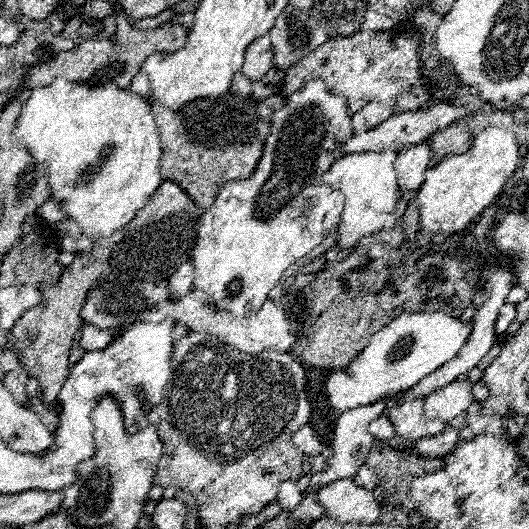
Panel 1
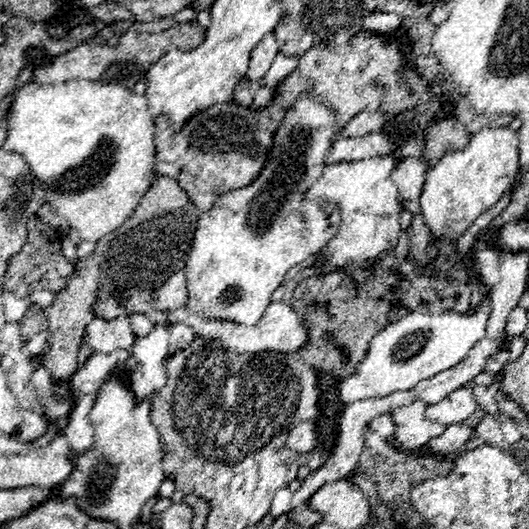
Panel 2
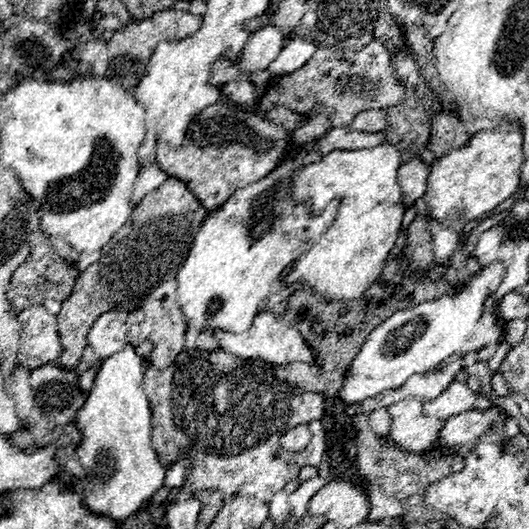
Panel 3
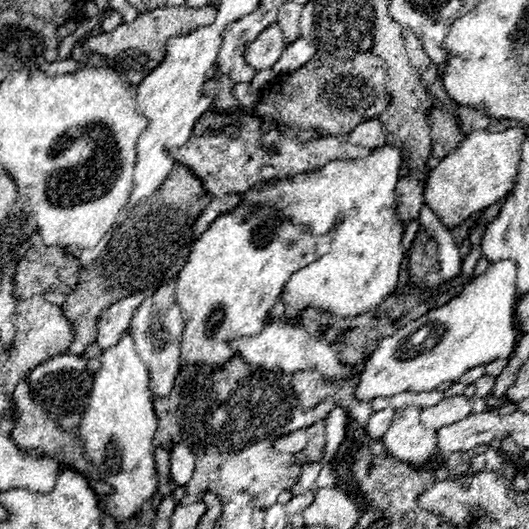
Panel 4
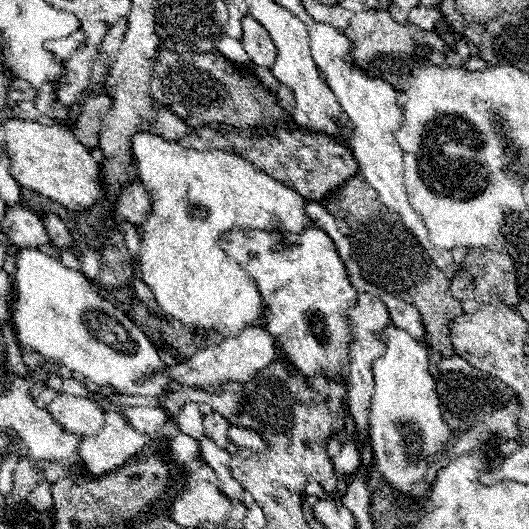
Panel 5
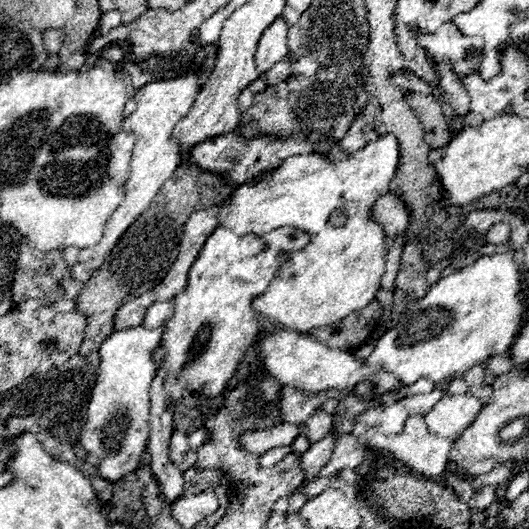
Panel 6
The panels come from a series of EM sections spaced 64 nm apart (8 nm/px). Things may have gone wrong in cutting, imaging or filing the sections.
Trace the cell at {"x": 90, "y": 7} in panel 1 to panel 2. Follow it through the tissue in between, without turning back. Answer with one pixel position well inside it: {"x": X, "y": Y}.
{"x": 109, "y": 12}

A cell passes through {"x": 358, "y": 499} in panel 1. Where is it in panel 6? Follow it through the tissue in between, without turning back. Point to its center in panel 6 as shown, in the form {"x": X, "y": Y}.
{"x": 338, "y": 509}

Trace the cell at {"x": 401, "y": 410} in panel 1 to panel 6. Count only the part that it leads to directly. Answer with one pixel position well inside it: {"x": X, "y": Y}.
{"x": 429, "y": 455}

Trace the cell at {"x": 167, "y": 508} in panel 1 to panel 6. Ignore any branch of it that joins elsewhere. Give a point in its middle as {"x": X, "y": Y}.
{"x": 187, "y": 511}

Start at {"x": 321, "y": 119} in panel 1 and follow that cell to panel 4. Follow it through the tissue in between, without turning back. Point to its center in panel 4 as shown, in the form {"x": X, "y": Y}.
{"x": 235, "y": 271}

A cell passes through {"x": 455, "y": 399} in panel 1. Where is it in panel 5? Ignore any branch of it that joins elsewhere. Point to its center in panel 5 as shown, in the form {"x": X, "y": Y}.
{"x": 79, "y": 416}

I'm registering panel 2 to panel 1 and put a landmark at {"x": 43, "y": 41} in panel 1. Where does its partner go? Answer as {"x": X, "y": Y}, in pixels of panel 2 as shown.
{"x": 38, "y": 44}

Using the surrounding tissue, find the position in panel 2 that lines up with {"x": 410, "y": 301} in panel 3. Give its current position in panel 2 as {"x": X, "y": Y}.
{"x": 420, "y": 306}

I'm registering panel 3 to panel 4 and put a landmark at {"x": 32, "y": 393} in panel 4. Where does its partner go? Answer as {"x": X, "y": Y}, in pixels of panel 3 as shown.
{"x": 28, "y": 398}

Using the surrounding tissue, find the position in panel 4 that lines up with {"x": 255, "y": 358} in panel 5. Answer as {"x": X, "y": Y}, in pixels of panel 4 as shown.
{"x": 273, "y": 359}

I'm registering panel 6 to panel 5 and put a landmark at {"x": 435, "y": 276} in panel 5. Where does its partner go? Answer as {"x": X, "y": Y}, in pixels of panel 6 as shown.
{"x": 94, "y": 276}

